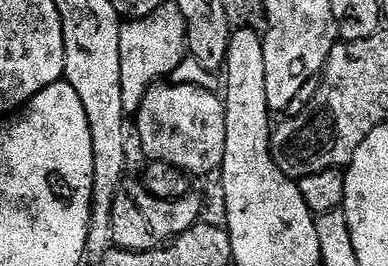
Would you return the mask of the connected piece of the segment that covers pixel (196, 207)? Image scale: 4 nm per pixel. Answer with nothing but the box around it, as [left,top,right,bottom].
[112,176,202,250]

